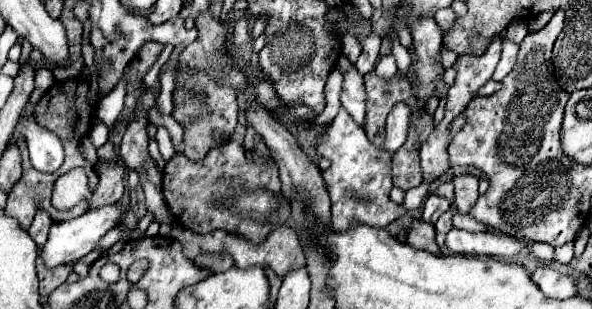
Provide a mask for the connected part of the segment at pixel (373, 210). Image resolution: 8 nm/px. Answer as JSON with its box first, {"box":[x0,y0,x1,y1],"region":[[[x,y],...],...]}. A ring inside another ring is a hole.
{"box":[317,103,413,231],"region":[[[397,103],[391,111],[391,121],[387,121],[387,139],[385,149],[375,147],[361,127],[351,119],[351,115],[341,109],[331,125],[319,135],[317,151],[331,161],[331,167],[323,171],[327,191],[331,200],[331,223],[335,231],[347,231],[353,227],[353,221],[385,229],[389,223],[401,219],[407,209],[389,199],[391,183],[391,153],[395,153],[407,139],[413,113],[407,103]]]}

